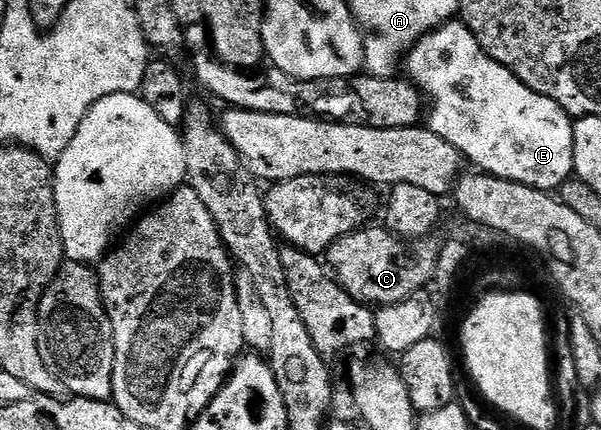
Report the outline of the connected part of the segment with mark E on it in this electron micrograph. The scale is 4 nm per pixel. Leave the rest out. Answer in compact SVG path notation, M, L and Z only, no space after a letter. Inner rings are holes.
M450 22L428 32L414 48L409 49L403 68L409 71L408 79L427 97L428 128L439 134L443 142L451 142L468 163L470 160L474 164L474 169L547 193L560 189L574 175L574 121L569 113L551 102L551 98L535 94L535 90L519 82L507 66L488 56L466 24Z

